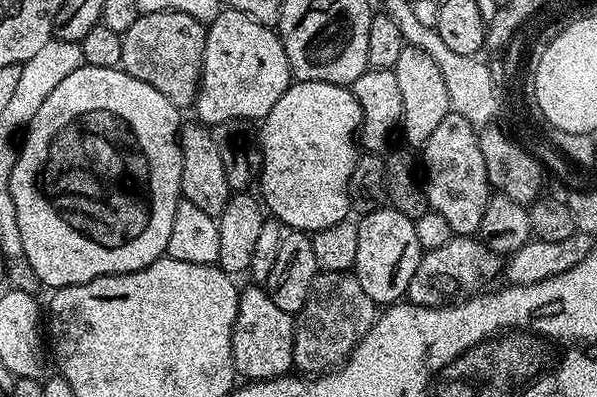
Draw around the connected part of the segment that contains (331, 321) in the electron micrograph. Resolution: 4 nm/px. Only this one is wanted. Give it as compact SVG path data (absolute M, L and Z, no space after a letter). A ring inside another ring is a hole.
M320 272L315 276L309 296L294 315L294 369L303 376L326 374L346 362L355 346L373 328L377 307L351 272Z

